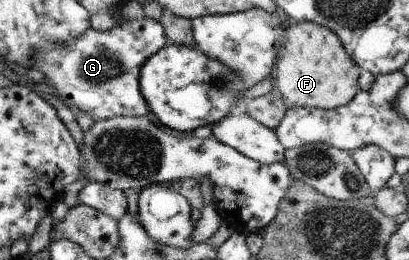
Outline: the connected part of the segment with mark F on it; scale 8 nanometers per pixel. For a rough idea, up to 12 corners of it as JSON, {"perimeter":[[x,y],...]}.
{"perimeter":[[291,22],[273,81],[290,107],[358,95],[362,69],[341,38]]}

